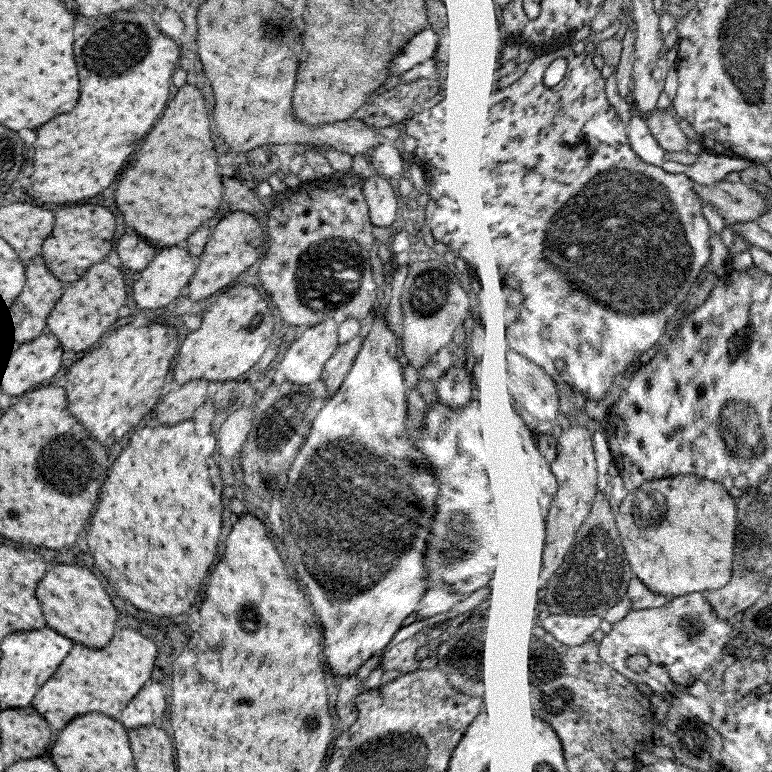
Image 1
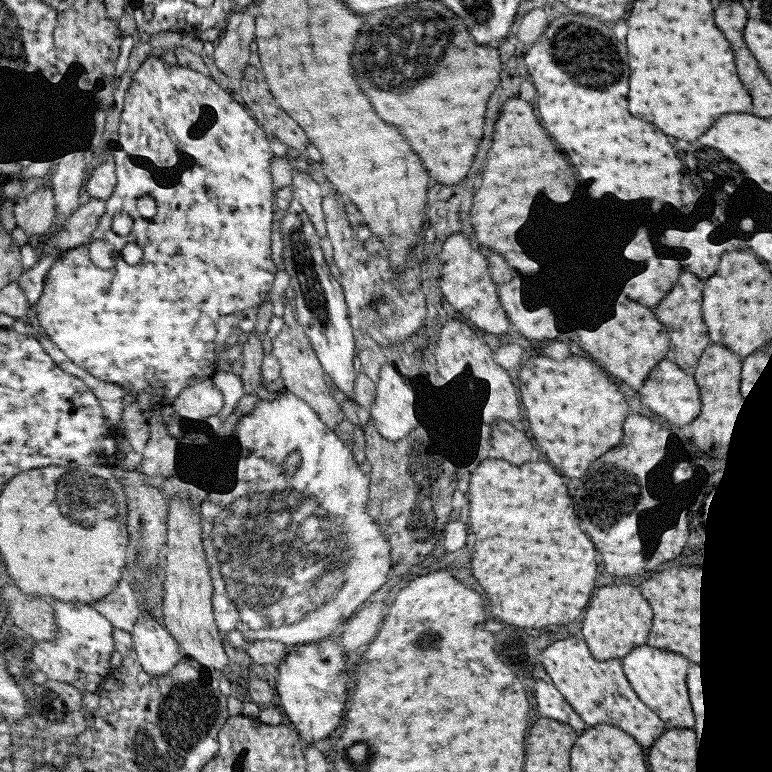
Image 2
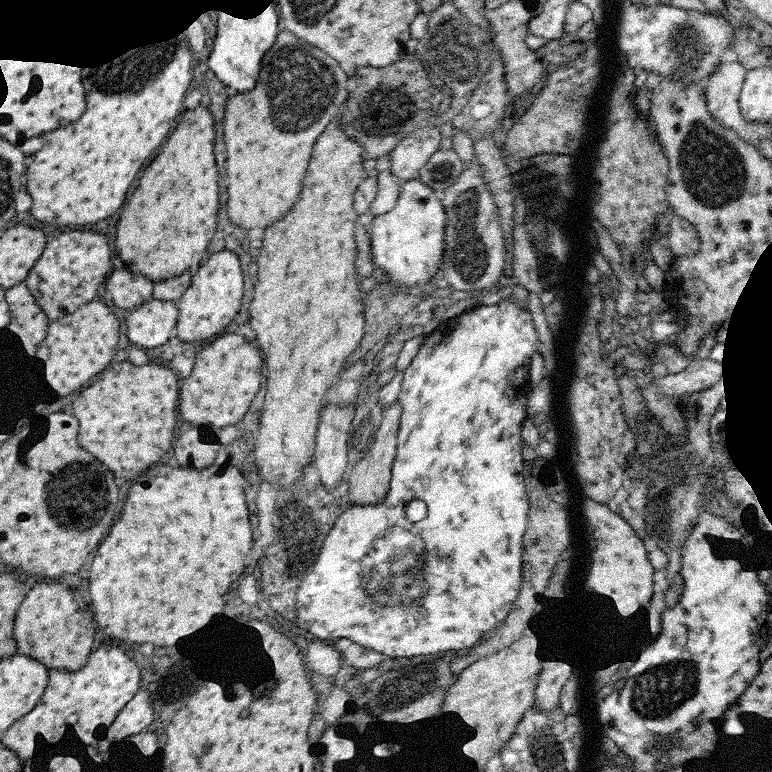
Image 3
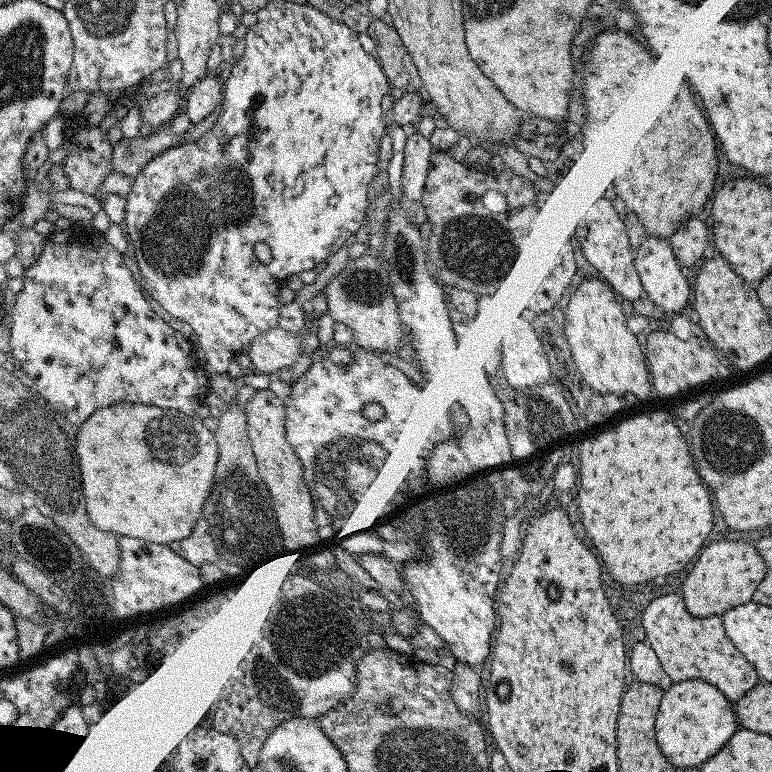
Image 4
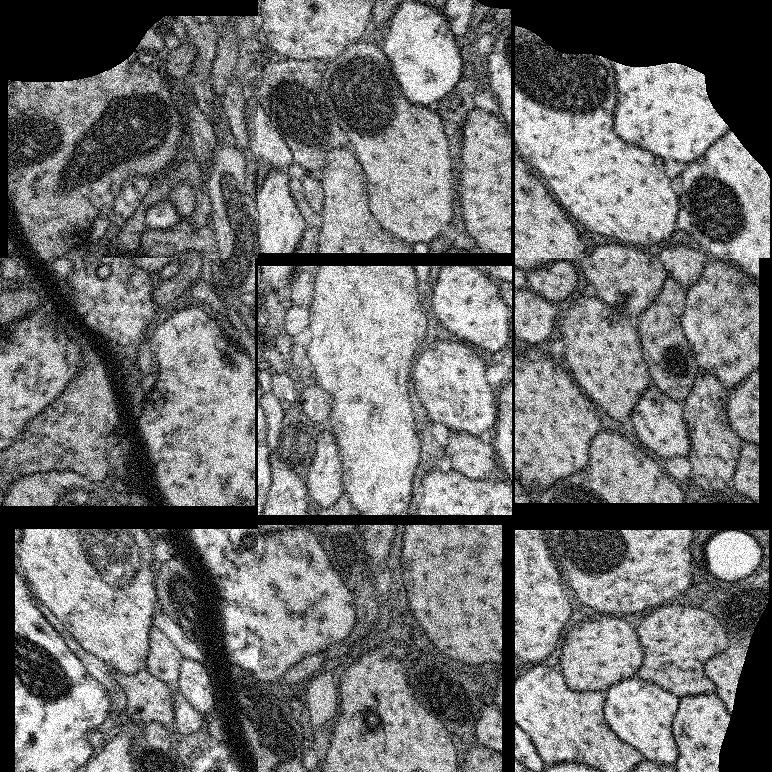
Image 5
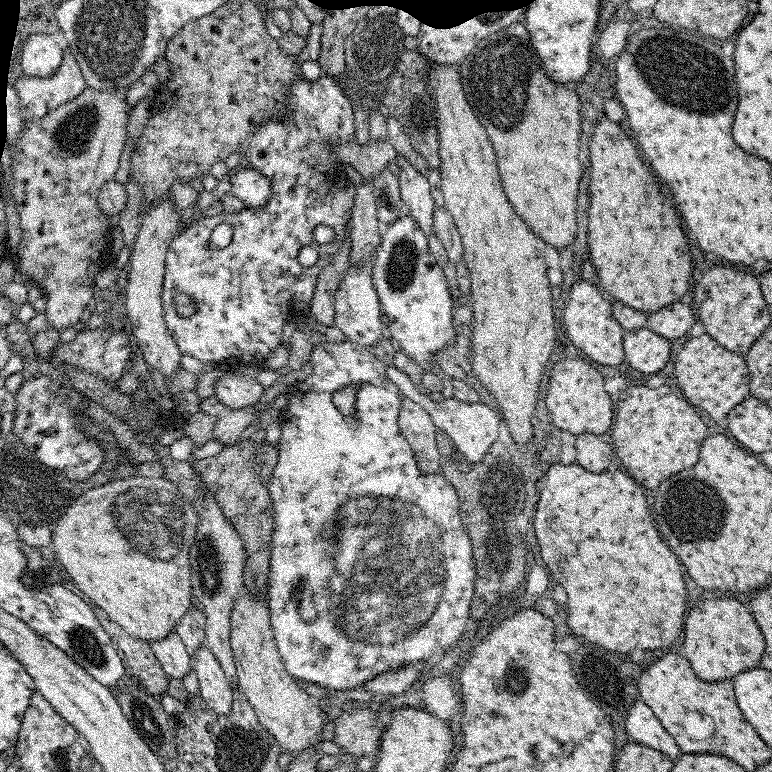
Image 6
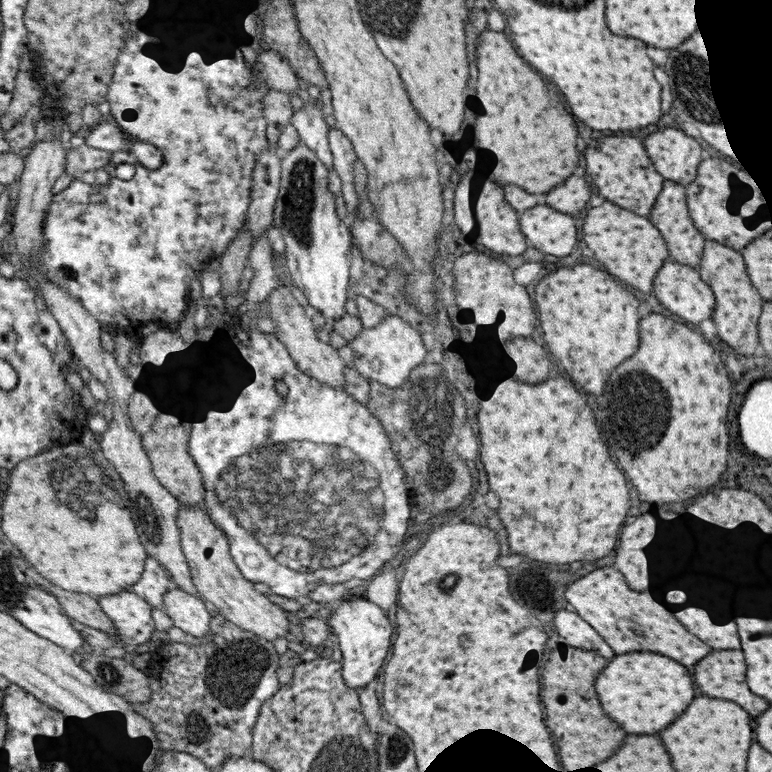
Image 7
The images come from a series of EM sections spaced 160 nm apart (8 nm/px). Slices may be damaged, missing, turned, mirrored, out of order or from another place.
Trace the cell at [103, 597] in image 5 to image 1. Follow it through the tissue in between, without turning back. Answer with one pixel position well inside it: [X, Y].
[674, 537]

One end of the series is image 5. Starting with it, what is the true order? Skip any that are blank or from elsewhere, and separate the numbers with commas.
5, 3, 6, 7, 2, 4, 1

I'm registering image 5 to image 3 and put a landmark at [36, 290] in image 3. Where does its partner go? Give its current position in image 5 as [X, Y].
[655, 289]

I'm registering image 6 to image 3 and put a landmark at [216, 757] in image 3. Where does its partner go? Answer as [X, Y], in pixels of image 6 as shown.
[555, 761]

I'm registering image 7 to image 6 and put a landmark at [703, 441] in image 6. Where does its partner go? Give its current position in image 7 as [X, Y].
[635, 321]

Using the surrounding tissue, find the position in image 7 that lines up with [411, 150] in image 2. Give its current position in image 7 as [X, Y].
[415, 87]

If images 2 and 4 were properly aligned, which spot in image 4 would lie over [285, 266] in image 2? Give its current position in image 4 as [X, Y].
[367, 215]

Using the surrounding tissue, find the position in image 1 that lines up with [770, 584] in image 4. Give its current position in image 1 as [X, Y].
[31, 603]

